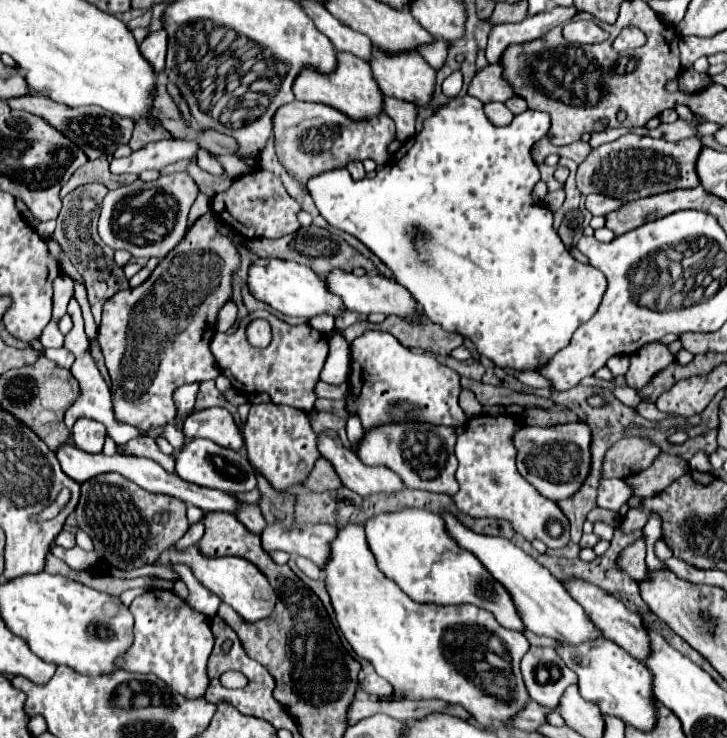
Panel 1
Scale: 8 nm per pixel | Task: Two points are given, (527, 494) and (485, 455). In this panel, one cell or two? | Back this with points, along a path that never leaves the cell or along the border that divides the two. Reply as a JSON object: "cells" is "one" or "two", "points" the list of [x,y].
{"cells":"one","points":[[500,474]]}

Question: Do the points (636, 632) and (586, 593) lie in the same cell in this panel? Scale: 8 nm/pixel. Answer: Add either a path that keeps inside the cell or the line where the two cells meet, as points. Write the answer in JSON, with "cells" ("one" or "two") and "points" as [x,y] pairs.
{"cells":"one","points":[[614,625]]}

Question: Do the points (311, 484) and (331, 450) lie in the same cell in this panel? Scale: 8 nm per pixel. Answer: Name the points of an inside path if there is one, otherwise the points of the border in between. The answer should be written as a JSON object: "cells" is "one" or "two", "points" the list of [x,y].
{"cells":"two","points":[[323,457],[329,460],[332,466],[335,466],[343,485]]}

